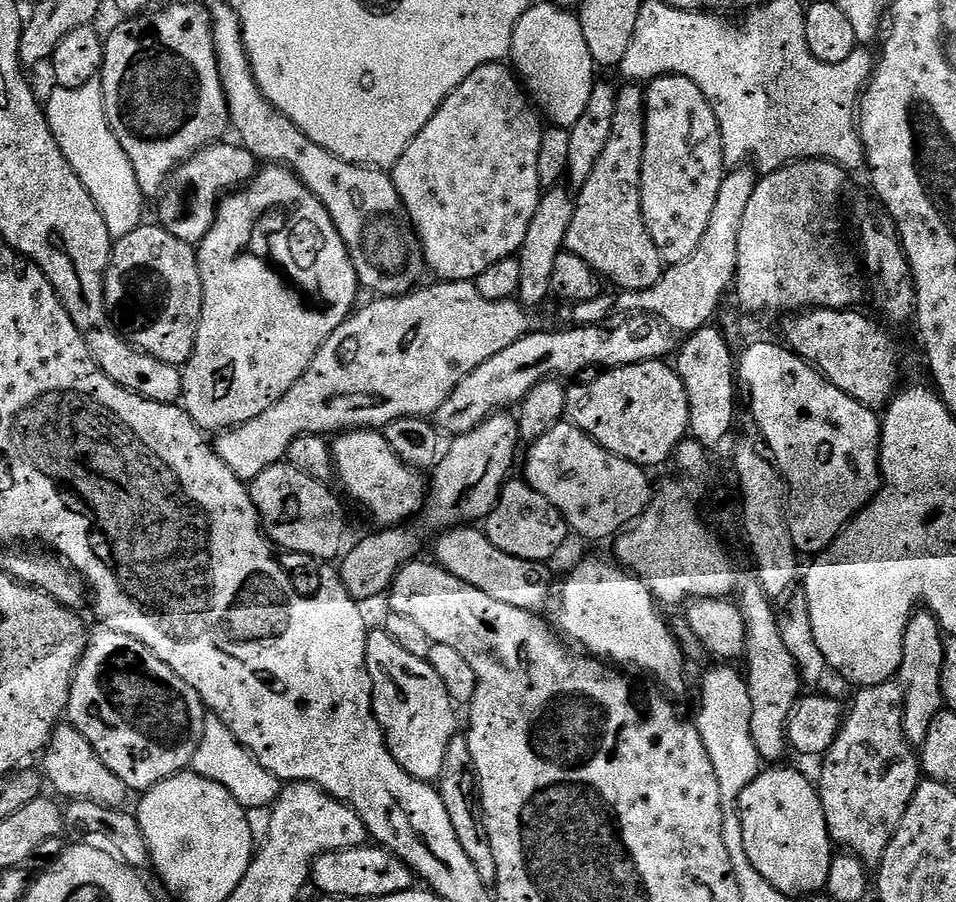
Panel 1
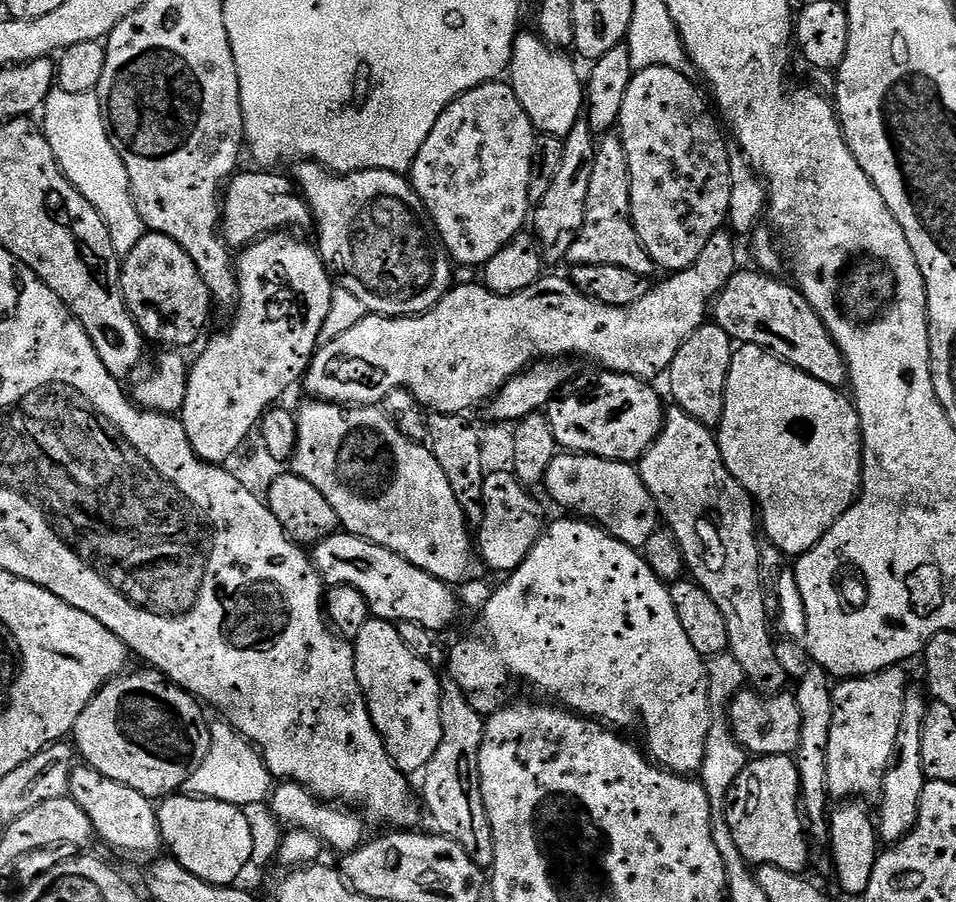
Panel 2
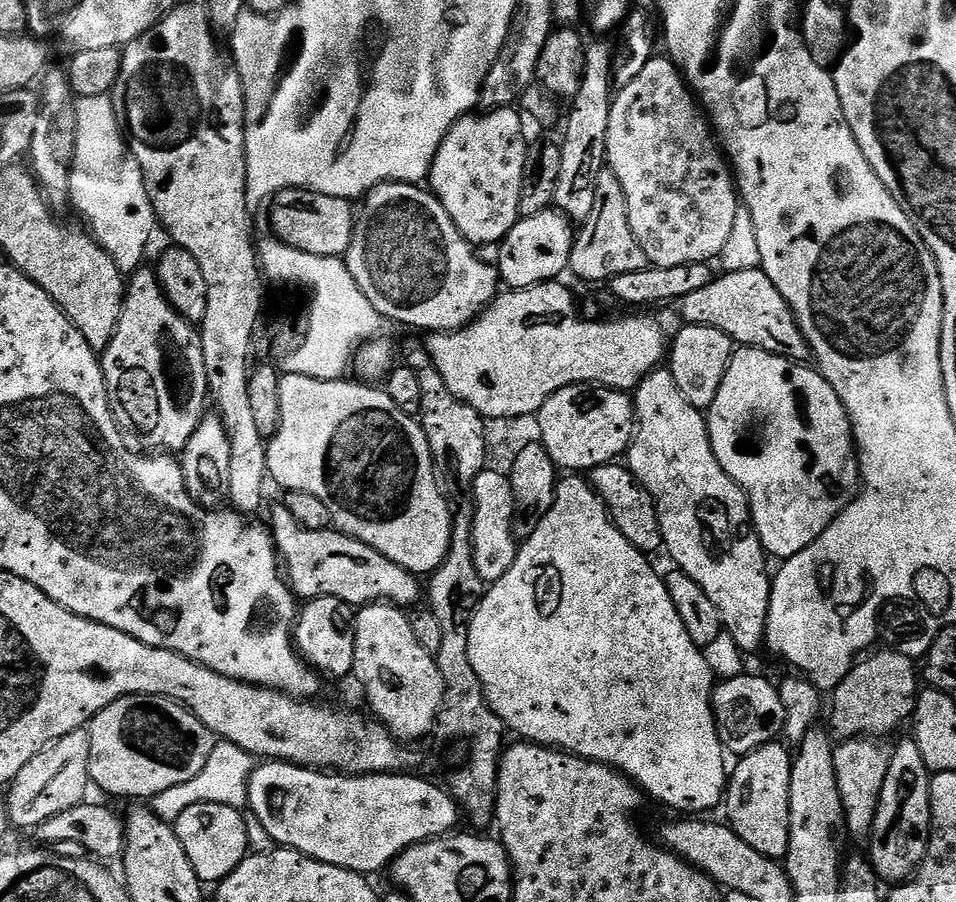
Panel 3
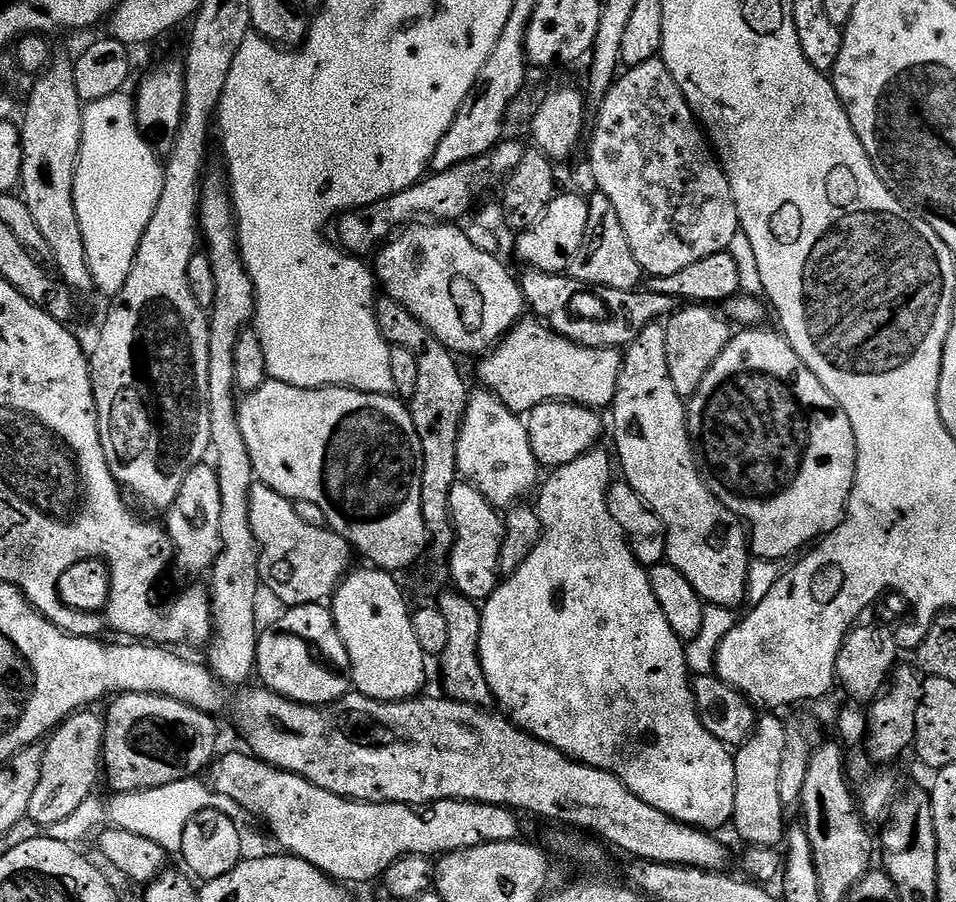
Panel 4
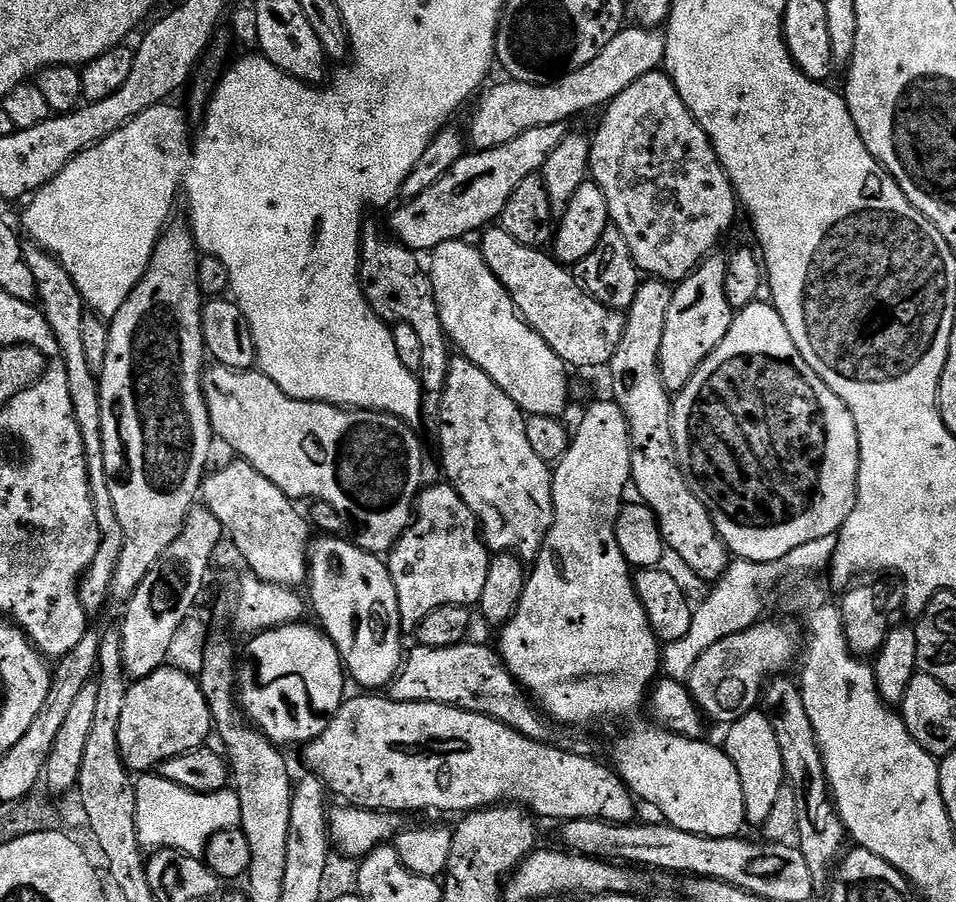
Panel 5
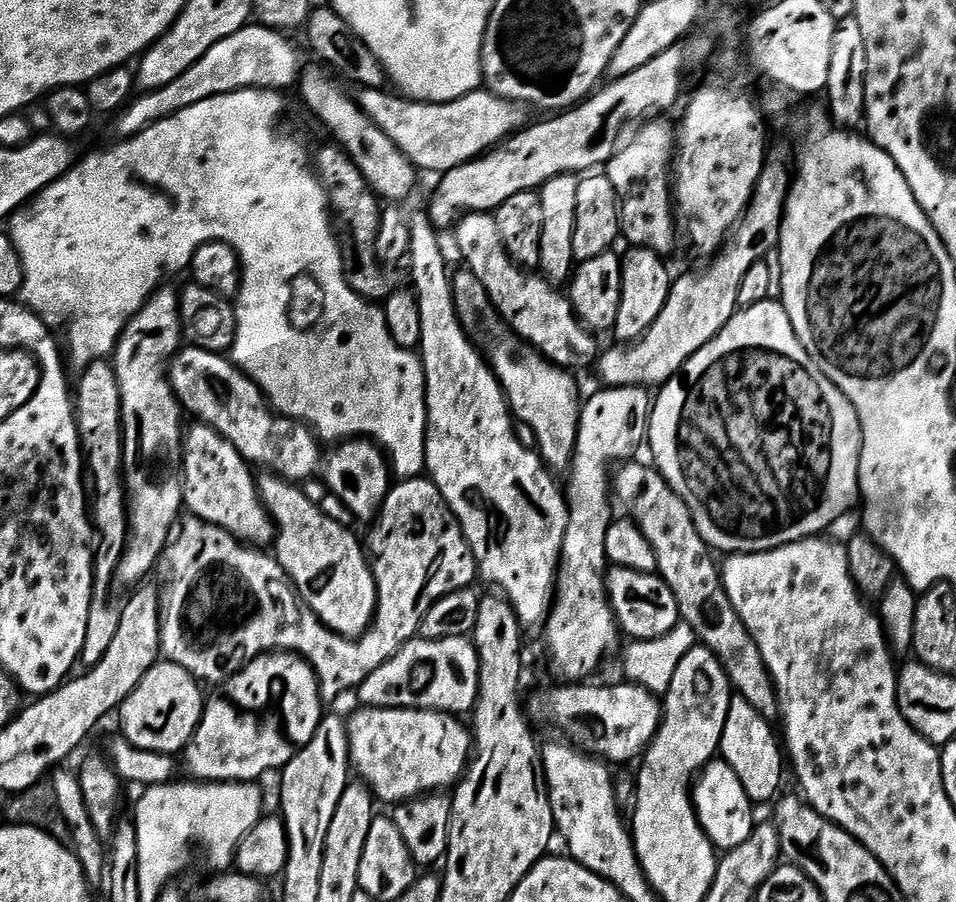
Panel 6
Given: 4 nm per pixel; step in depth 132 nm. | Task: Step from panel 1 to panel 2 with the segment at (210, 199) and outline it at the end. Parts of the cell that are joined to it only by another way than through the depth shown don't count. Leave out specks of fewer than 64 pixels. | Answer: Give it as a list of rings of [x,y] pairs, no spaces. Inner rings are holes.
[[[256,170],[260,172],[237,171],[236,175],[226,185],[226,195],[222,200],[222,235],[233,249],[240,250],[257,241],[261,236],[268,236],[272,232],[281,230],[300,230],[313,223],[312,207],[303,192],[296,186],[291,175],[279,176],[276,170]]]

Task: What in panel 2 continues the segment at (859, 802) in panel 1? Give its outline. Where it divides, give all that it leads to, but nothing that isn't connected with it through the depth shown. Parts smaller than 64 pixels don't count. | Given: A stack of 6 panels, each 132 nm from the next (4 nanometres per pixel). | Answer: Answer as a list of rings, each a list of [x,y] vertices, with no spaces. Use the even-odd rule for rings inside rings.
[[[893,666],[890,668],[883,668],[880,672],[875,672],[869,676],[849,676],[841,679],[839,683],[833,687],[832,701],[834,702],[834,718],[830,722],[830,742],[826,750],[826,782],[828,783],[828,795],[835,798],[837,801],[848,802],[853,798],[864,798],[860,796],[874,796],[879,797],[883,790],[884,779],[886,778],[888,767],[891,764],[891,758],[894,754],[895,742],[898,740],[899,727],[902,726],[902,712],[905,693],[910,687],[908,676],[904,673],[905,669],[900,666]]]

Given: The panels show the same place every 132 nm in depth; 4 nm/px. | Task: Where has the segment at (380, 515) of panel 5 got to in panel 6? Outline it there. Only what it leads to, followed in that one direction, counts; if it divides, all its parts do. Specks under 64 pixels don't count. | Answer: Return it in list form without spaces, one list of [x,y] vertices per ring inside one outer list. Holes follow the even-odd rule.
[[[195,346],[181,347],[170,365],[172,392],[180,399],[180,406],[185,413],[196,415],[199,423],[206,424],[222,438],[226,438],[248,461],[249,465],[261,464],[264,470],[289,482],[308,482],[320,468],[320,448],[317,437],[311,428],[277,414],[264,398],[260,387],[241,372],[227,355],[207,352]],[[349,438],[337,443],[333,448],[336,449],[329,454],[322,477],[327,491],[331,495],[342,498],[342,502],[346,502],[346,506],[357,521],[375,521],[394,480],[390,471],[390,461],[384,449],[367,438]]]

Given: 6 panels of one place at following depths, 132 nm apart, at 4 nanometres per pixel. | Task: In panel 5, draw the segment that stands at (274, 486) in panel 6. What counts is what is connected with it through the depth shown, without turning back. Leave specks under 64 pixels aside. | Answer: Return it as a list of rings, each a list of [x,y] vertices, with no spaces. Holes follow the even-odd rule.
[[[325,535],[317,544],[315,541],[311,545],[306,588],[312,591],[311,611],[312,608],[316,611],[320,619],[319,627],[340,652],[340,659],[344,662],[351,683],[353,680],[361,684],[364,690],[387,689],[399,674],[406,655],[405,637],[402,635],[398,614],[398,594],[394,590],[387,563],[379,555],[362,550],[351,539]]]

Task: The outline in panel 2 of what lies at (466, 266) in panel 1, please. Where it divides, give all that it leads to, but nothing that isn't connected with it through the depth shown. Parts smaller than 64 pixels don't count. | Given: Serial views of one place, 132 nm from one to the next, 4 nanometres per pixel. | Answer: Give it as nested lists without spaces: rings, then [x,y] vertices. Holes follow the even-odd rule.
[[[503,79],[491,80],[462,94],[434,122],[434,130],[430,130],[426,142],[422,142],[422,150],[418,150],[418,158],[412,163],[410,183],[432,215],[440,241],[457,265],[483,266],[502,246],[525,231],[530,220],[530,162],[534,158],[537,135],[526,110],[522,110],[522,102],[518,102],[518,94]]]

